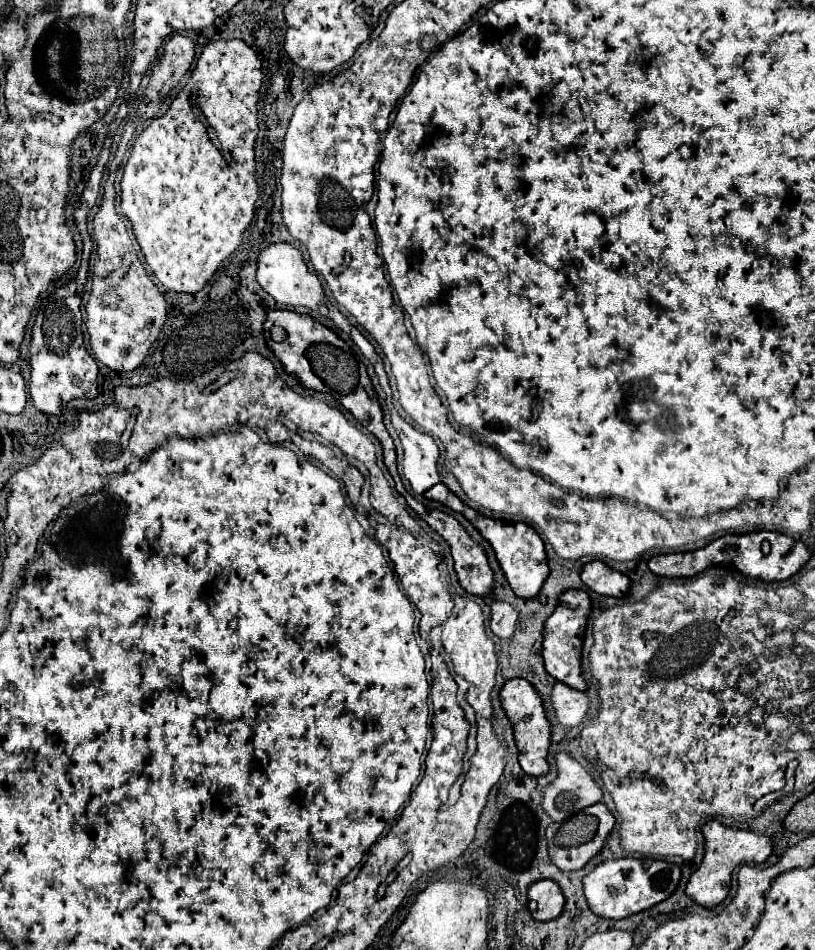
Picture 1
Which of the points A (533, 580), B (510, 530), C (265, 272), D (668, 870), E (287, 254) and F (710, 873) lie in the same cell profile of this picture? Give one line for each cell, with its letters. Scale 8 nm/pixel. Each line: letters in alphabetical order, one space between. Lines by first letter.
A B
C E
D
F

